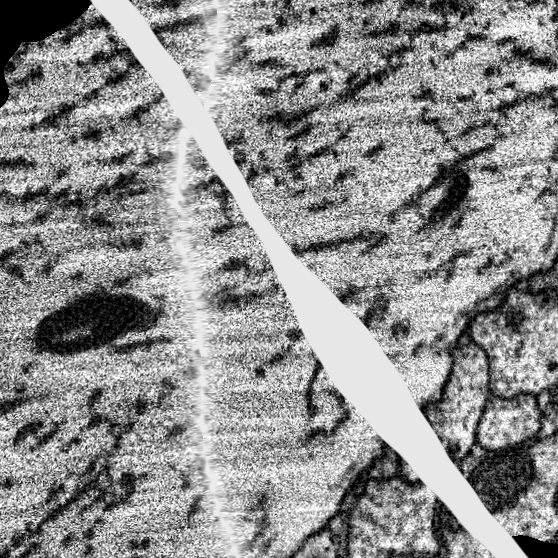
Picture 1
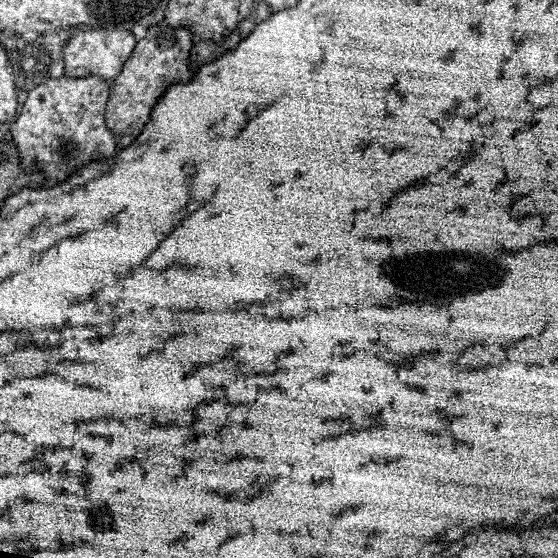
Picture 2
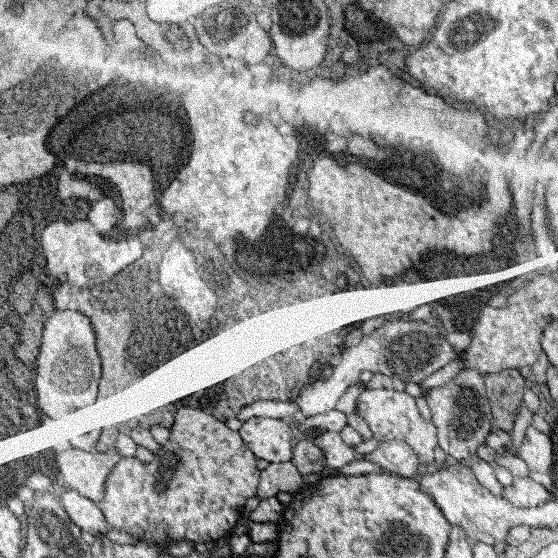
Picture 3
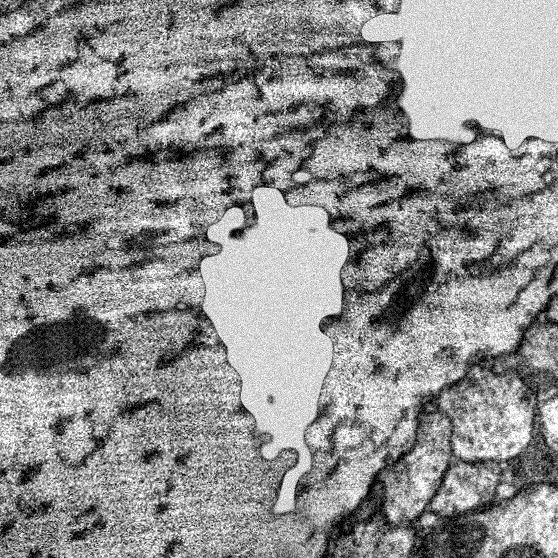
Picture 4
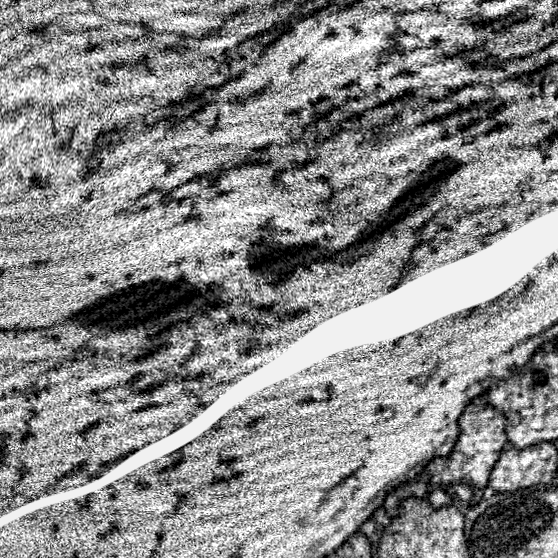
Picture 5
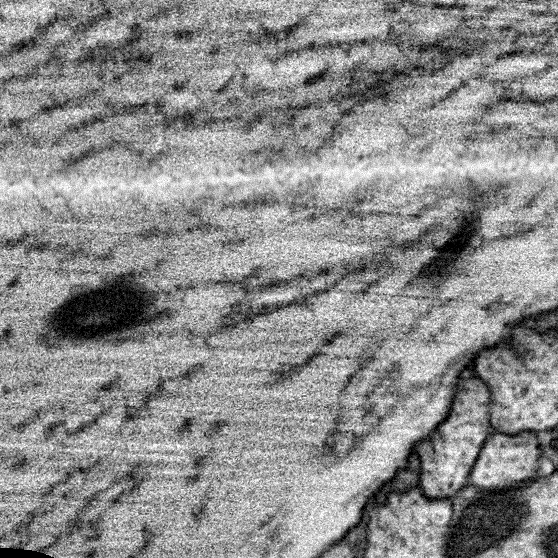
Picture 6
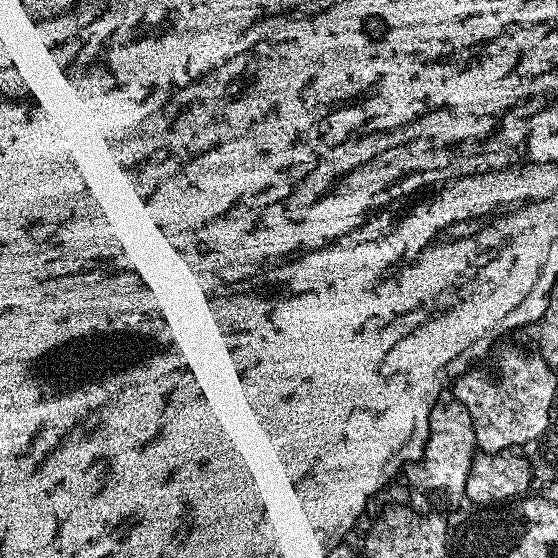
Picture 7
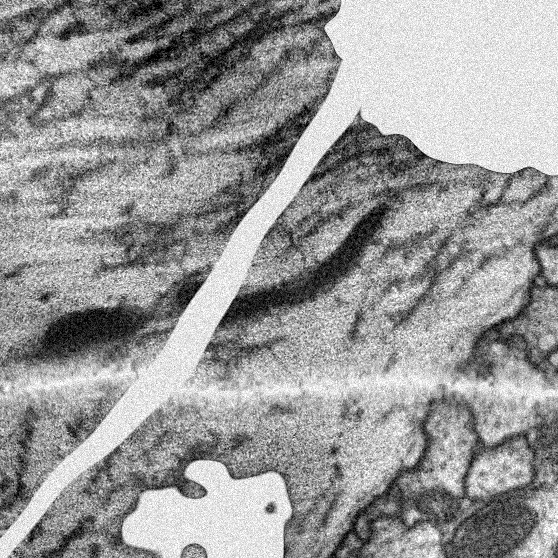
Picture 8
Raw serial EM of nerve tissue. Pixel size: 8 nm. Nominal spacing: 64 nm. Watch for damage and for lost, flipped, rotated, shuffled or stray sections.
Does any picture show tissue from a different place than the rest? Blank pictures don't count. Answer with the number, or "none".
3

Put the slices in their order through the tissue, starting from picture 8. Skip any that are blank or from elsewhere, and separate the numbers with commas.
8, 5, 7, 2, 1, 6, 4

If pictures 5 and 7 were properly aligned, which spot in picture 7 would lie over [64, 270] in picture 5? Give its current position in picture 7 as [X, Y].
[43, 310]

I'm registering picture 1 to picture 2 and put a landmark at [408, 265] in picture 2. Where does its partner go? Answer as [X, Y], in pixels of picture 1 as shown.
[144, 317]

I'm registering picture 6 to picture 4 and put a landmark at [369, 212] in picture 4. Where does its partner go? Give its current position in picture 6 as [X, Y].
[405, 183]

